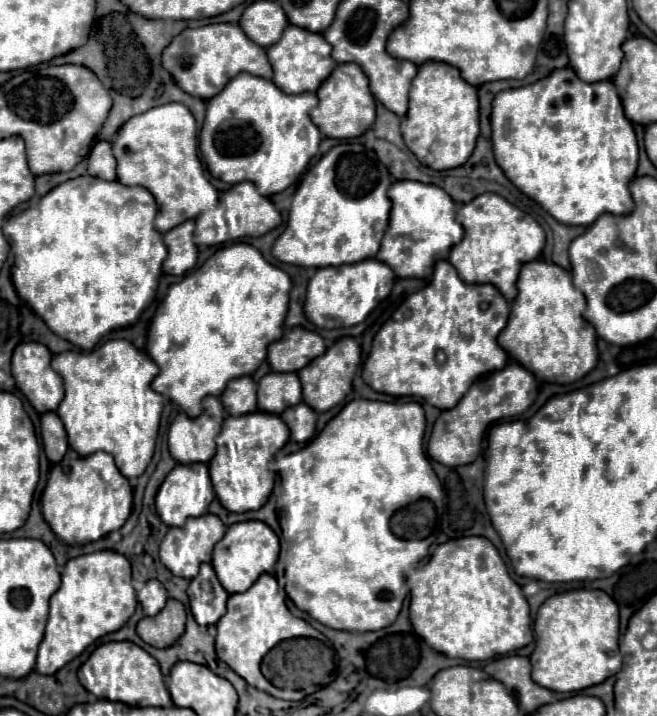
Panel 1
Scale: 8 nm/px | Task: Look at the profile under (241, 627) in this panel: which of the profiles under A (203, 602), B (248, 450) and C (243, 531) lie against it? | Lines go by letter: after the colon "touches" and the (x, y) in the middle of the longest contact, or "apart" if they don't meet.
A: touches (226, 609)
B: apart
C: touches (252, 584)

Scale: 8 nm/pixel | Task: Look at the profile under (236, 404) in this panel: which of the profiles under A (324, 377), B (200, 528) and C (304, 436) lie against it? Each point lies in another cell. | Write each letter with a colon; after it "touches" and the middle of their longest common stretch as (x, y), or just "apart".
A: apart
B: apart
C: apart

